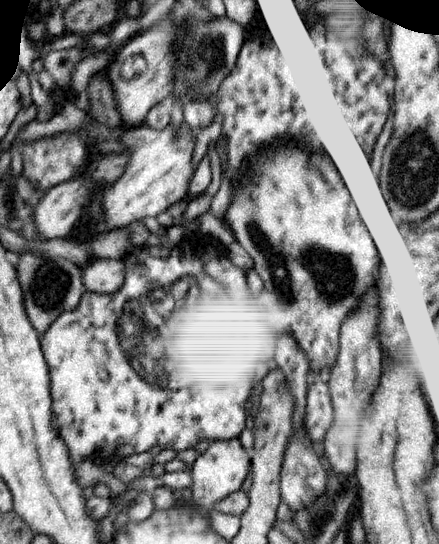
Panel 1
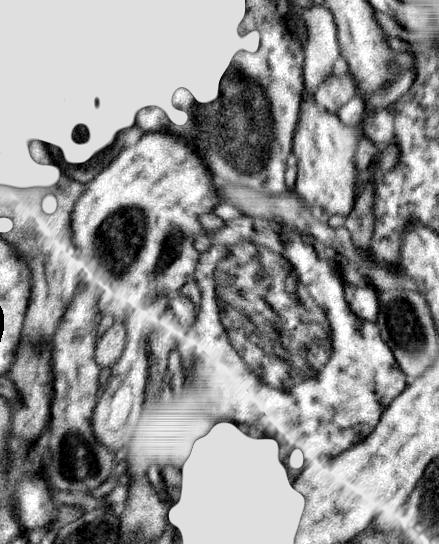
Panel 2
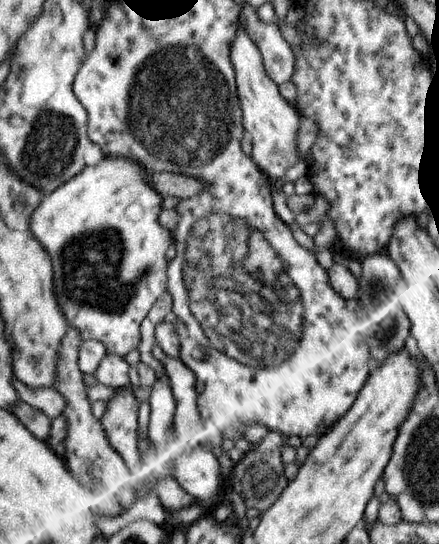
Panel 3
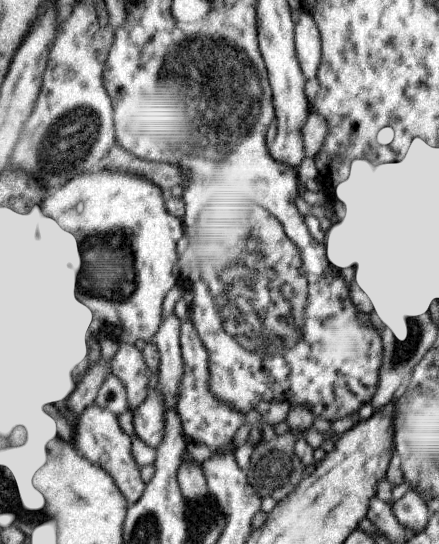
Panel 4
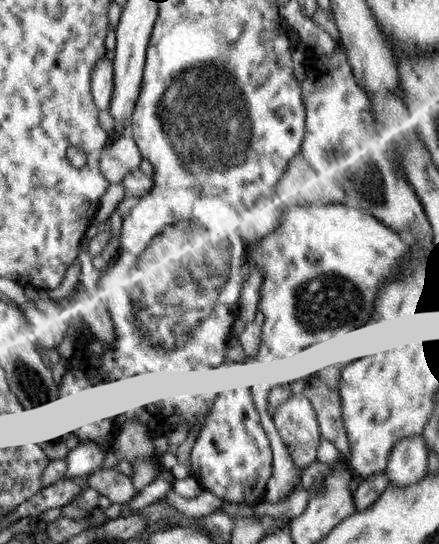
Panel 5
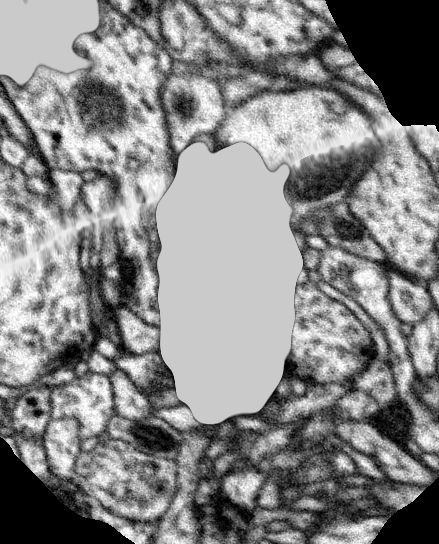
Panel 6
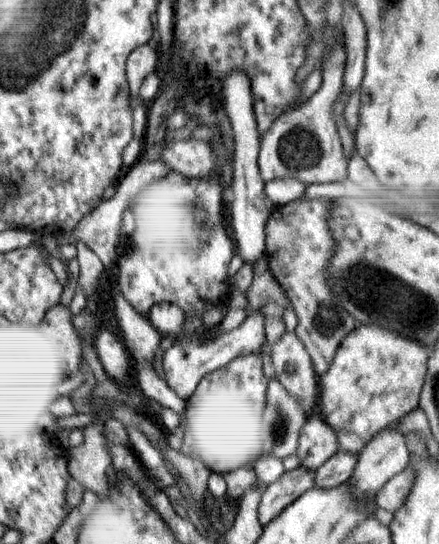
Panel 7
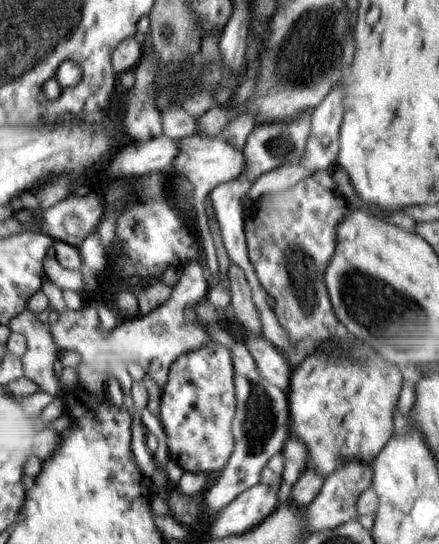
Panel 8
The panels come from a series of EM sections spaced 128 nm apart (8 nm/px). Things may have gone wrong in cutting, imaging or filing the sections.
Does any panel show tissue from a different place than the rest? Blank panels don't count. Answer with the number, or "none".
none

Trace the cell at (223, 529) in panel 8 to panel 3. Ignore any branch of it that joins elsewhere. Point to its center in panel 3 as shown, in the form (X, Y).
(94, 463)

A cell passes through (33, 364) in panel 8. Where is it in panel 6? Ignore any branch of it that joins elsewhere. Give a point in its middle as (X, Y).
(129, 401)

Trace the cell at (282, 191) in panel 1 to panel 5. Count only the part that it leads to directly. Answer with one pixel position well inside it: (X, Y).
(319, 270)

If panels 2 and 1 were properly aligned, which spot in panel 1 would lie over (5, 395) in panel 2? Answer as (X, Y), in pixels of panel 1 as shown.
(408, 463)

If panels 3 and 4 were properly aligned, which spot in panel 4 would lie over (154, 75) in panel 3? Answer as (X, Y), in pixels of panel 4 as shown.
(181, 67)

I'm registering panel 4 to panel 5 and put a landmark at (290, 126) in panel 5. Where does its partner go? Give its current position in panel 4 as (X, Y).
(120, 100)

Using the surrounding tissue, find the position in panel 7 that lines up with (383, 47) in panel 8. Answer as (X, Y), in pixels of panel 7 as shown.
(400, 53)

